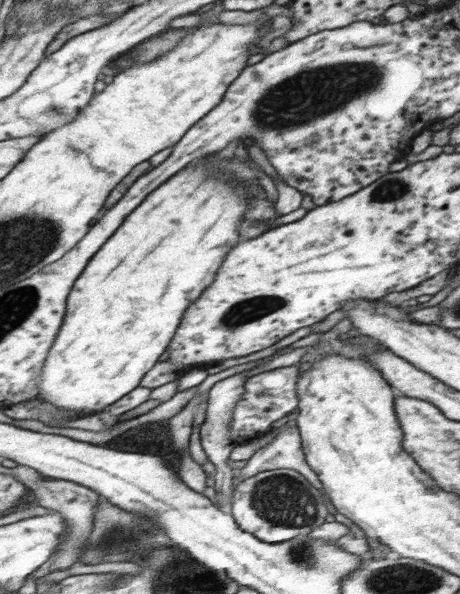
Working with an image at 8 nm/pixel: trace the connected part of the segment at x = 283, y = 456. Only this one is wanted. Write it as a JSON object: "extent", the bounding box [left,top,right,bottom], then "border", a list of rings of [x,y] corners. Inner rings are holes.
{"extent":[238,423,322,488],"border":[[[286,423],[276,429],[275,436],[263,448],[259,448],[245,466],[239,468],[241,473],[238,477],[242,481],[260,472],[279,468],[304,474],[313,486],[322,488],[317,475],[305,463],[298,428],[287,426]]]}

